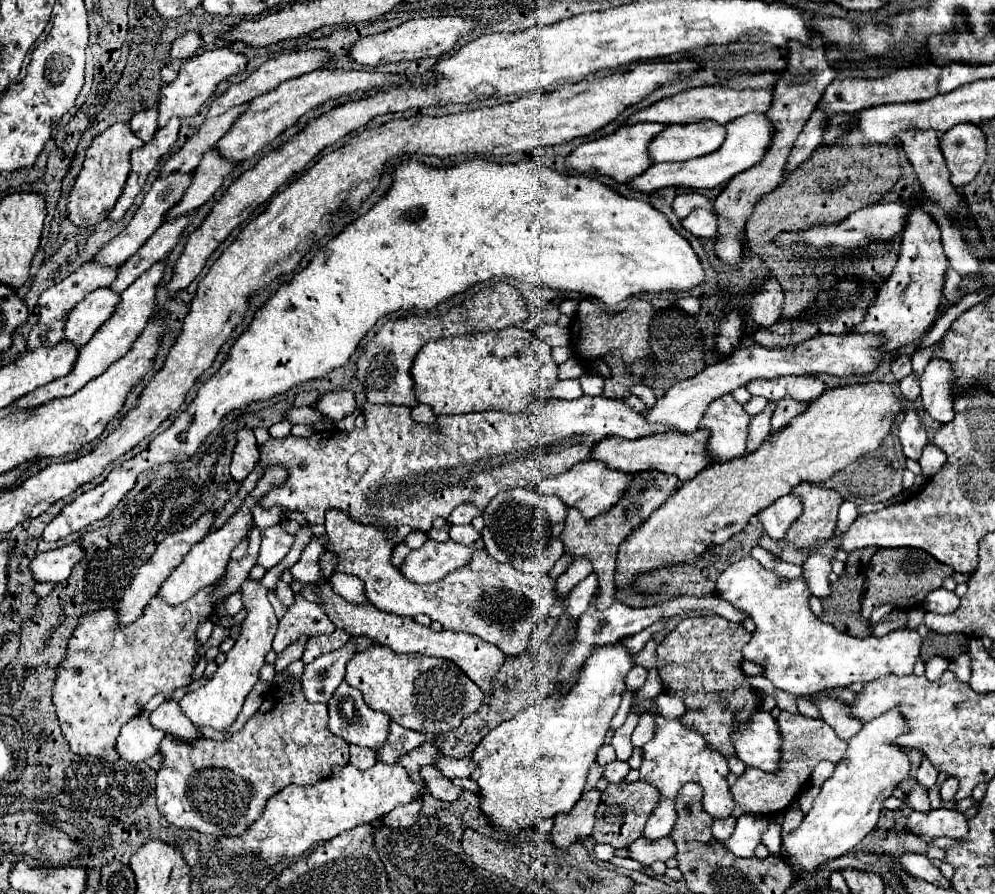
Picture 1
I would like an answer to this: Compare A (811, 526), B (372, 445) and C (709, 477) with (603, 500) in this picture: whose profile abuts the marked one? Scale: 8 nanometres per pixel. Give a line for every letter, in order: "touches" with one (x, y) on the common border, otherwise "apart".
A: apart
B: touches (560, 472)
C: apart

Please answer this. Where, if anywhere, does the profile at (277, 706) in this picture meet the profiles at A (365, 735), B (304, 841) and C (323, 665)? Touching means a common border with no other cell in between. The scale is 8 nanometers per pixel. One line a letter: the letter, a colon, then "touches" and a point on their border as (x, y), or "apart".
A: touches (333, 731)
B: touches (279, 791)
C: touches (306, 697)

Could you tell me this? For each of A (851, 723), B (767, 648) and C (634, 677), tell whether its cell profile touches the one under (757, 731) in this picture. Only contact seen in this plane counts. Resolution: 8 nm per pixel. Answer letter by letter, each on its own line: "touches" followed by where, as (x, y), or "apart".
A: apart
B: apart
C: apart

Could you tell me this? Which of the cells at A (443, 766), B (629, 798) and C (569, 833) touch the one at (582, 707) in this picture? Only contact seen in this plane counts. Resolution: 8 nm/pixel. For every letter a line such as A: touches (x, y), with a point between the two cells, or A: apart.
A: touches (476, 765)
B: apart
C: touches (571, 809)

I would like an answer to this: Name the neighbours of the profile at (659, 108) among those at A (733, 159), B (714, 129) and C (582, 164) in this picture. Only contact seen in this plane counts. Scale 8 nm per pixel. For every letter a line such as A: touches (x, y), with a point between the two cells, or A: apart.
A: touches (743, 115)
B: touches (697, 121)
C: touches (645, 121)

